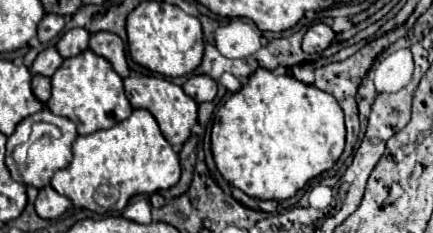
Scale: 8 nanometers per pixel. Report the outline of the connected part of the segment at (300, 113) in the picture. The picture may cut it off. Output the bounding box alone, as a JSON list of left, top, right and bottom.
[212,69,344,199]

